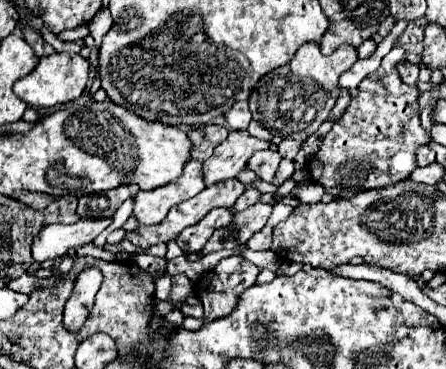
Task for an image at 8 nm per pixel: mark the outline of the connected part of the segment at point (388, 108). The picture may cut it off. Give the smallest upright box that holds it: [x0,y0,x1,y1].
[308,48,430,198]

